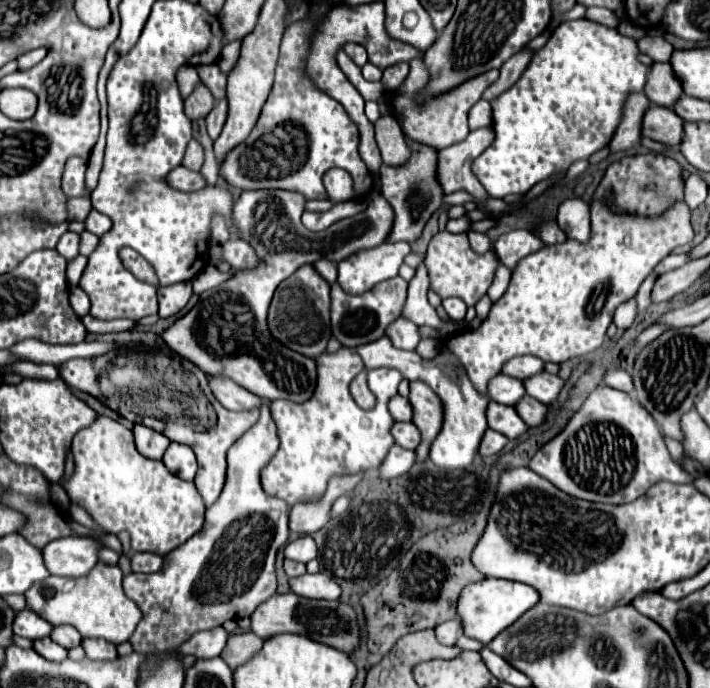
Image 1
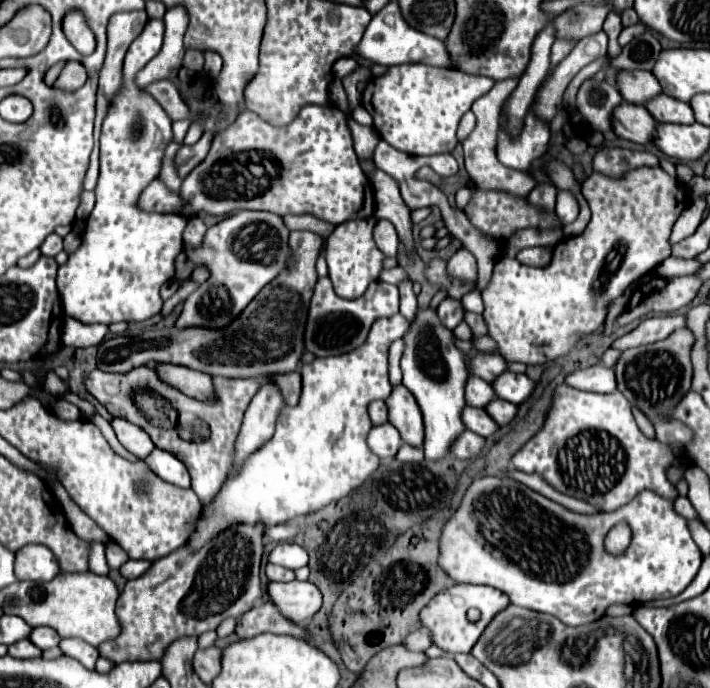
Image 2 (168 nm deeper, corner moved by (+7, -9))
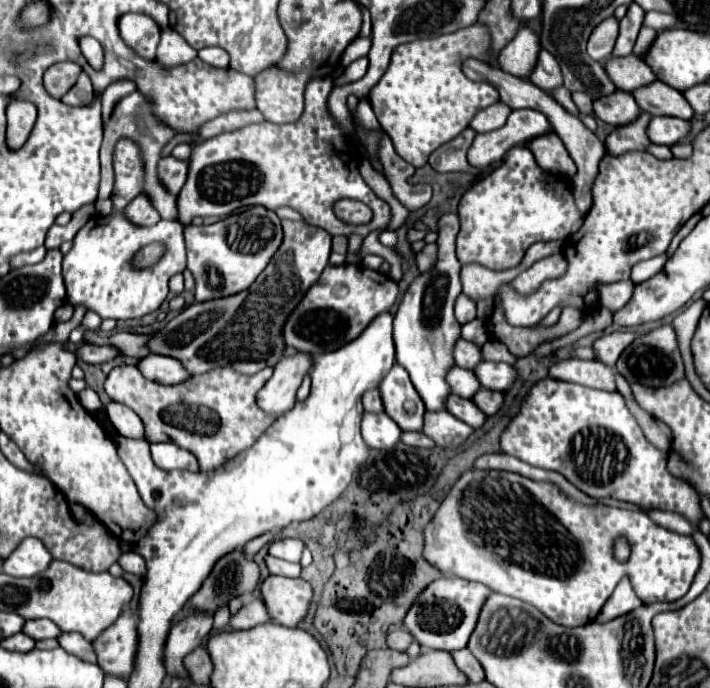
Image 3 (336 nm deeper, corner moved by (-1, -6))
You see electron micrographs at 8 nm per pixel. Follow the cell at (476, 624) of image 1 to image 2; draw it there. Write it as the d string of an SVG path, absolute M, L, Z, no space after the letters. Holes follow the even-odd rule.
M454 584L446 590L442 590L442 594L434 596L428 606L422 608L420 614L420 622L424 628L430 630L432 636L432 644L442 648L448 654L458 654L458 652L470 652L474 642L480 638L480 634L484 632L484 628L488 626L488 622L508 606L508 598L506 594L502 594L496 588L490 586L474 586L474 584ZM470 608L480 610L480 620L478 622L470 622L466 618L466 612Z

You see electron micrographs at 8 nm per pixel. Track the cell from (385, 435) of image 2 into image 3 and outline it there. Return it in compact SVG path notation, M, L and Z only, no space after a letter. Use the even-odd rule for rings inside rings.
M364 413L362 437L368 447L390 451L398 445L400 435L402 435L402 429L386 413L380 413L380 415Z

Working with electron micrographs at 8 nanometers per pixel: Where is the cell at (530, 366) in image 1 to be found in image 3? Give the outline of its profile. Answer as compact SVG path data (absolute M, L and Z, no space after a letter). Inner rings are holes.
M460 339L458 341L458 347L454 347L454 359L458 359L458 367L474 369L478 363L484 361L482 347L478 347L476 343L470 343L470 341Z

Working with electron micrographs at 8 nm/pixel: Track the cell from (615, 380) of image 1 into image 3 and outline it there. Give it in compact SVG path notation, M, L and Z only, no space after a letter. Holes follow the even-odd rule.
M578 357L556 363L550 369L550 377L560 381L572 381L578 385L616 391L616 369L602 361L584 361Z

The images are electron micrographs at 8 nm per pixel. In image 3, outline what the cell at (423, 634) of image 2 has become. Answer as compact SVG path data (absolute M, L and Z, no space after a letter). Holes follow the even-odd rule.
M398 629L398 631L394 631L394 633L388 635L388 647L396 649L396 651L406 651L412 641L414 641L414 637L406 629Z

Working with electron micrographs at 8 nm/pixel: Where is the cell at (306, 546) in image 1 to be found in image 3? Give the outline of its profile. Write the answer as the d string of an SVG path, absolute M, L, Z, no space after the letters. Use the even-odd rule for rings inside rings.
M278 539L270 543L270 549L268 549L272 557L278 557L290 563L300 563L302 551L304 551L304 541L300 539Z

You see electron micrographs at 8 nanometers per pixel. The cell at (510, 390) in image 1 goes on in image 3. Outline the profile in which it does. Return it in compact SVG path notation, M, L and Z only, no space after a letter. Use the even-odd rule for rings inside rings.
M454 367L454 371L450 371L450 383L454 387L454 395L464 399L472 399L482 389L474 371L466 371L462 367Z

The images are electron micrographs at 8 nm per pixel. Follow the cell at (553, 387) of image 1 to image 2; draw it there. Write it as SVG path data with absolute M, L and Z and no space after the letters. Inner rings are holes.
M506 370L506 374L496 378L492 382L492 386L494 386L494 394L498 394L498 398L508 400L512 404L520 404L530 396L534 382L526 374L514 374L514 372Z

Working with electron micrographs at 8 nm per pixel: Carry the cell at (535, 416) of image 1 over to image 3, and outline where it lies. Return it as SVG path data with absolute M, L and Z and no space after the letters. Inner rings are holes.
M478 391L478 395L474 395L474 403L486 413L486 415L494 415L500 411L500 407L504 405L504 393L500 391Z

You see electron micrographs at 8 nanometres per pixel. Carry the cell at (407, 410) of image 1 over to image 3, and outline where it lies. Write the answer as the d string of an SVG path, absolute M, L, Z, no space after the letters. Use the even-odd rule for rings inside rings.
M366 391L366 395L362 397L362 403L364 403L364 409L370 413L382 413L384 411L380 391Z

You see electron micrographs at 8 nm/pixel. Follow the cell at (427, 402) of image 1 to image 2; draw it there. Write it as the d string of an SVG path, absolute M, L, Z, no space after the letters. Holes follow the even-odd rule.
M398 384L392 388L390 398L386 398L390 424L400 430L400 436L410 446L422 446L424 442L424 424L422 424L422 412L414 400L414 396L408 392L406 386Z

